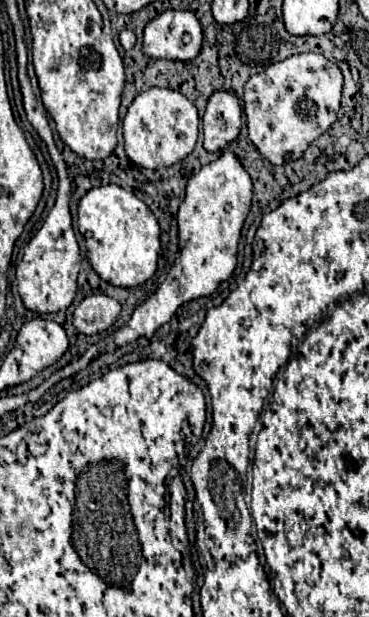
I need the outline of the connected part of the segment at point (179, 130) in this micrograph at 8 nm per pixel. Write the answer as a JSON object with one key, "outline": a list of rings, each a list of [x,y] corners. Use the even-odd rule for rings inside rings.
{"outline":[[[150,88],[140,92],[130,104],[124,122],[124,142],[128,158],[142,168],[168,168],[184,160],[196,144],[198,138],[198,110],[180,92],[168,88]]]}

